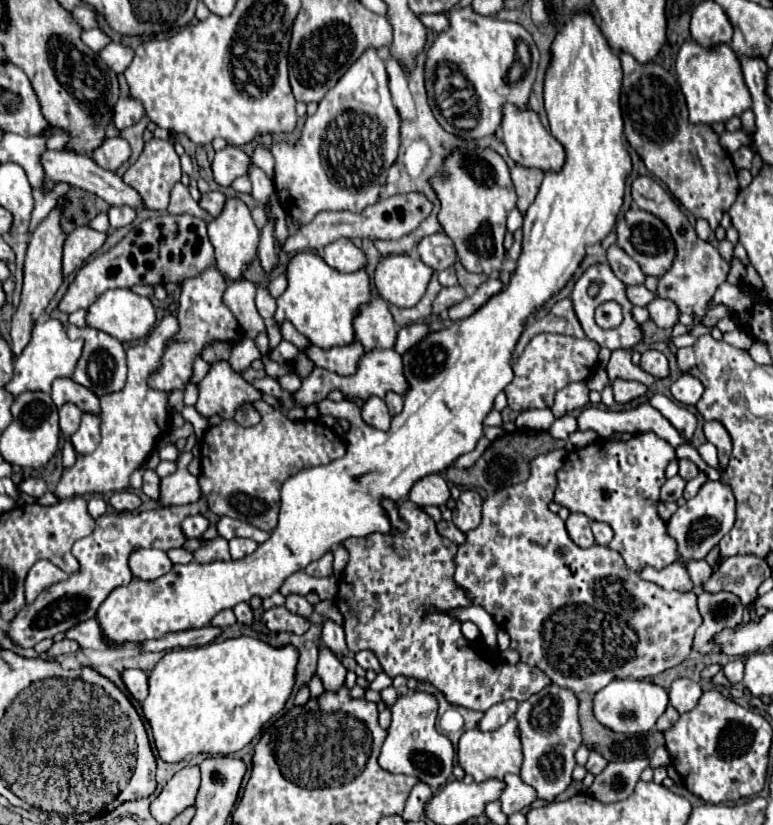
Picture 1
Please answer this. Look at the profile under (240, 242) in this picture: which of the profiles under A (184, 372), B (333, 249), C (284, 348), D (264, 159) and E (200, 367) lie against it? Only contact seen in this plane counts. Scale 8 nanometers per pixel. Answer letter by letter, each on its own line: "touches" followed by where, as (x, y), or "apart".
A: touches (221, 274)
B: apart
C: apart
D: apart
E: apart

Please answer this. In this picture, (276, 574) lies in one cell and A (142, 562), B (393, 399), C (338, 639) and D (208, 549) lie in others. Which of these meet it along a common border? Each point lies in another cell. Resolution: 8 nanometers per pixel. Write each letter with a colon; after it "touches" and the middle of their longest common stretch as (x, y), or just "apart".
A: touches (153, 579)
B: touches (402, 406)
C: apart
D: touches (211, 561)

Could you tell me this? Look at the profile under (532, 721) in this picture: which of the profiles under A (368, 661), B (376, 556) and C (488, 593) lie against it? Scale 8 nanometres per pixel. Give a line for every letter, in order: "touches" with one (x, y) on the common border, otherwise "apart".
A: apart
B: touches (535, 693)
C: touches (566, 687)

